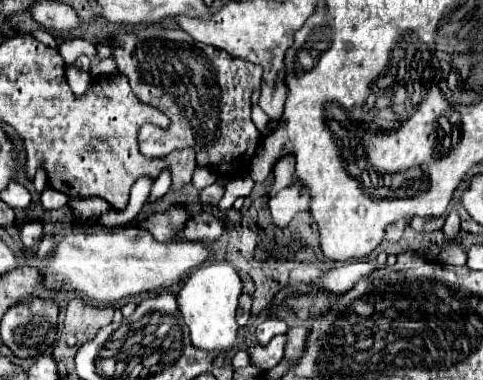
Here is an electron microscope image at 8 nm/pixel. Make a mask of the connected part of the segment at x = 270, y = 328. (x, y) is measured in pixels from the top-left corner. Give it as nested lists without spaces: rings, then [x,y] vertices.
[[[266,319],[266,321],[262,321],[258,325],[256,337],[258,337],[260,345],[268,345],[274,335],[284,335],[286,331],[288,331],[286,321],[282,321],[282,319]]]

